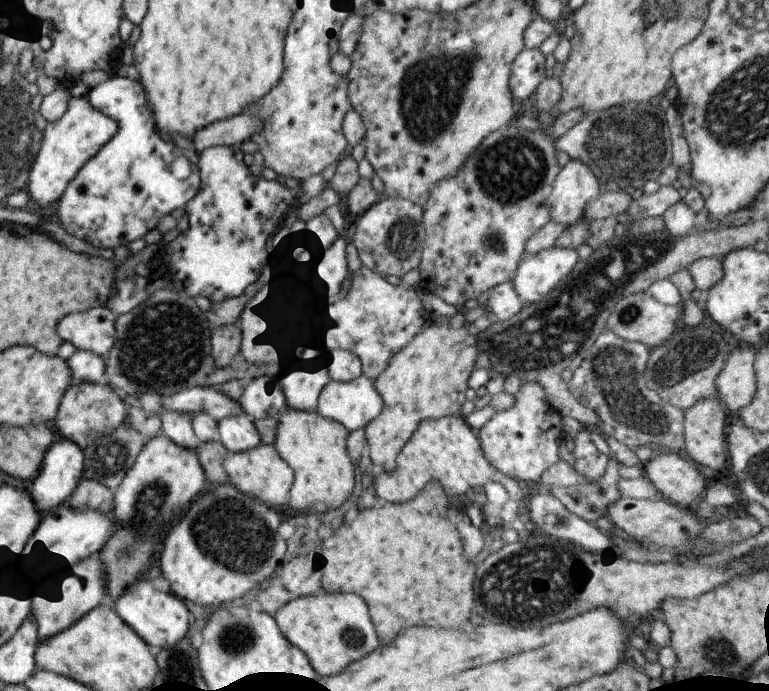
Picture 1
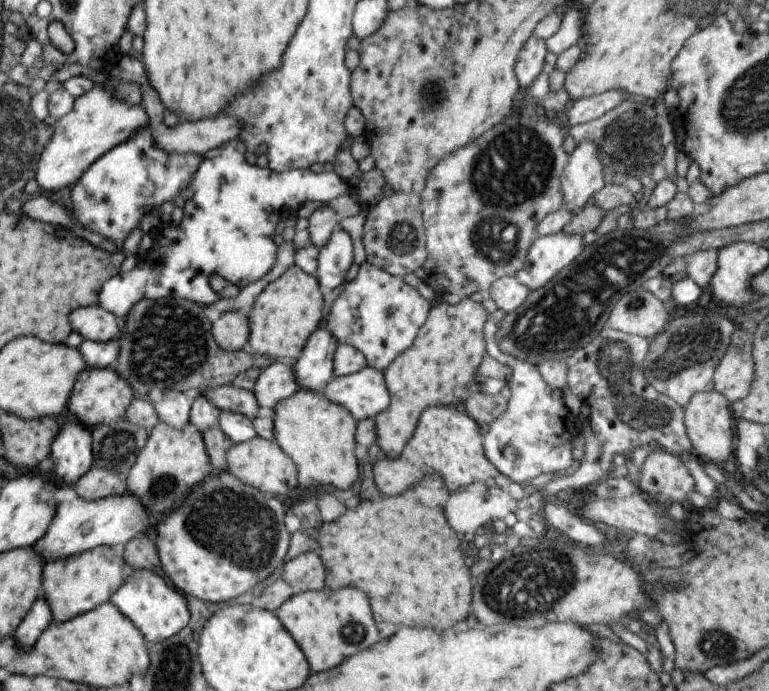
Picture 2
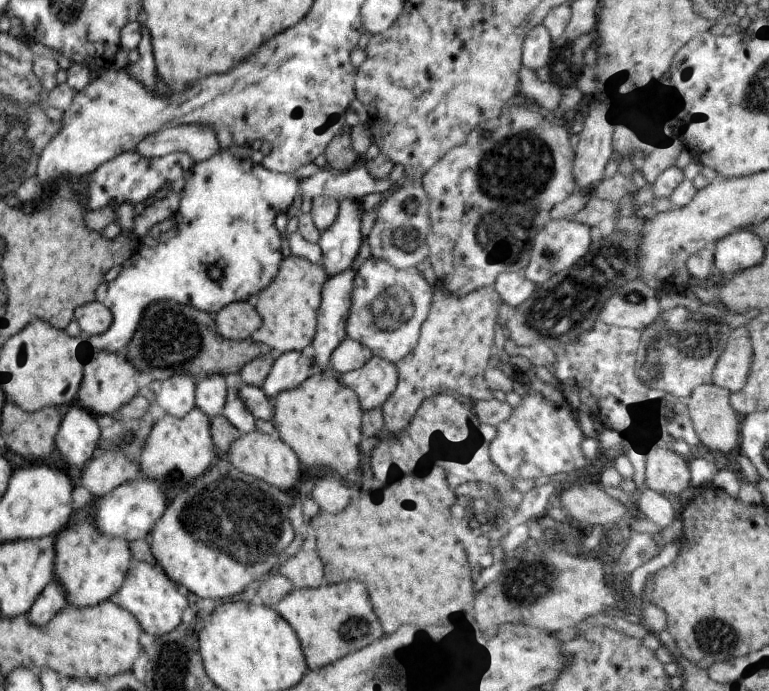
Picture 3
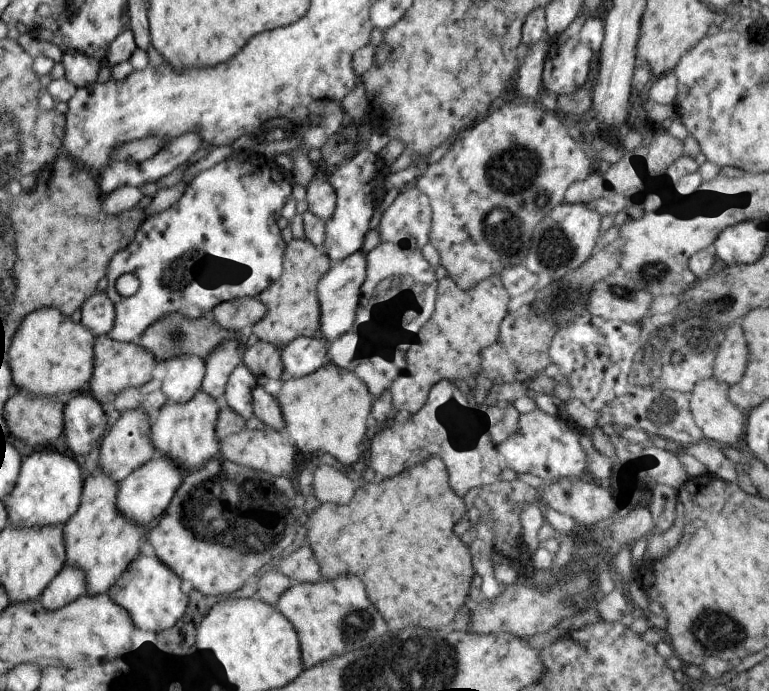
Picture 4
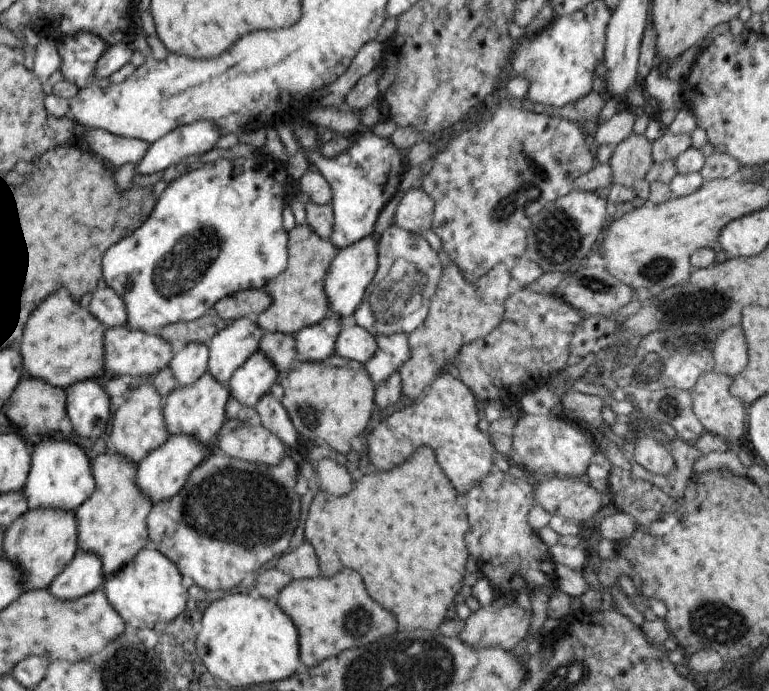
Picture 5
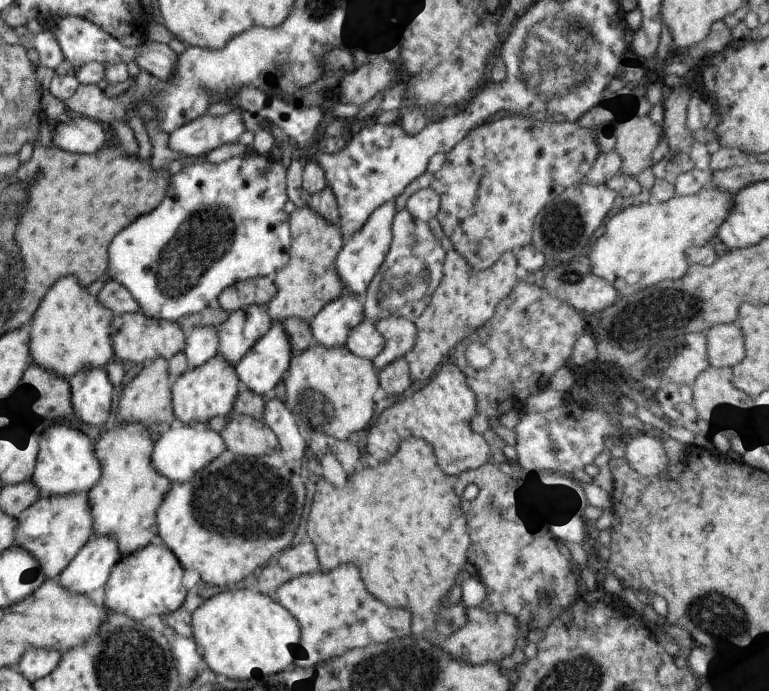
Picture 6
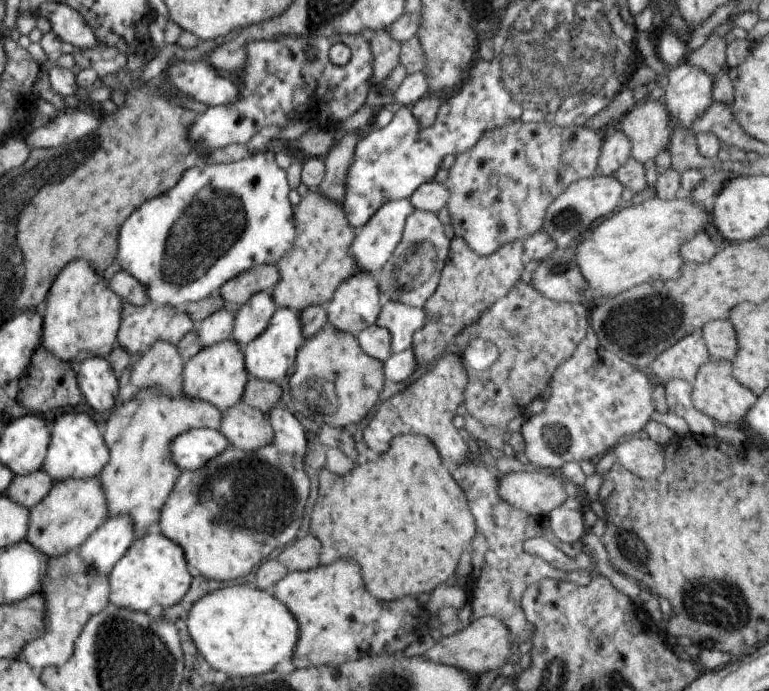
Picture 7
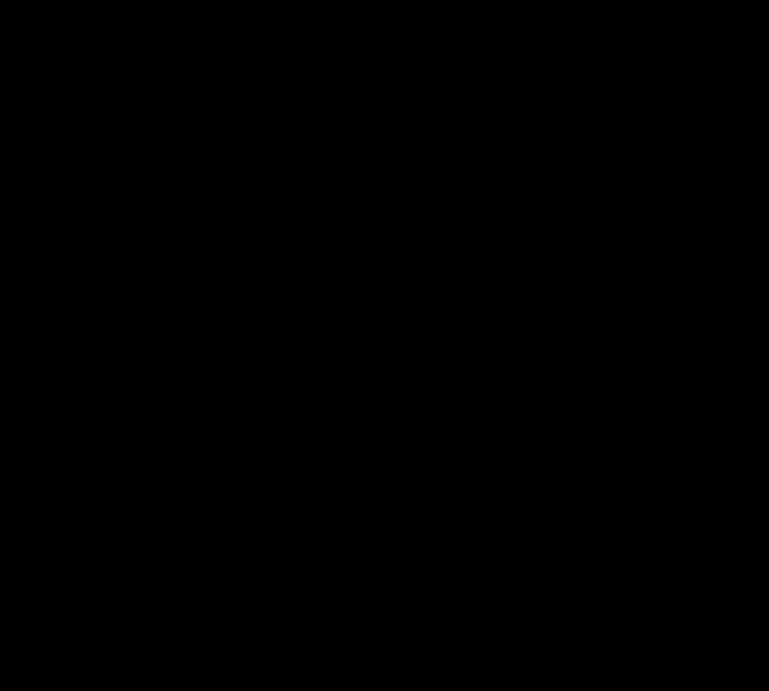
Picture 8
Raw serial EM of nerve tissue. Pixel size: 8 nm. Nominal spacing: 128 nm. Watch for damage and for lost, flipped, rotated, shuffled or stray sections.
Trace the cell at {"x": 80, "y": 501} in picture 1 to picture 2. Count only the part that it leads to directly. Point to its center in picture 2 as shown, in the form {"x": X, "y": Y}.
{"x": 99, "y": 483}

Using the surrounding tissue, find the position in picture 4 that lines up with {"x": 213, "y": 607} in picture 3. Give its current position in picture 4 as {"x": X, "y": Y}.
{"x": 213, "y": 607}

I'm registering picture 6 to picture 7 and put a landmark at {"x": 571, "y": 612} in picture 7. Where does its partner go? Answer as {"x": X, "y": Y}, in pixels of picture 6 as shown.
{"x": 571, "y": 612}

